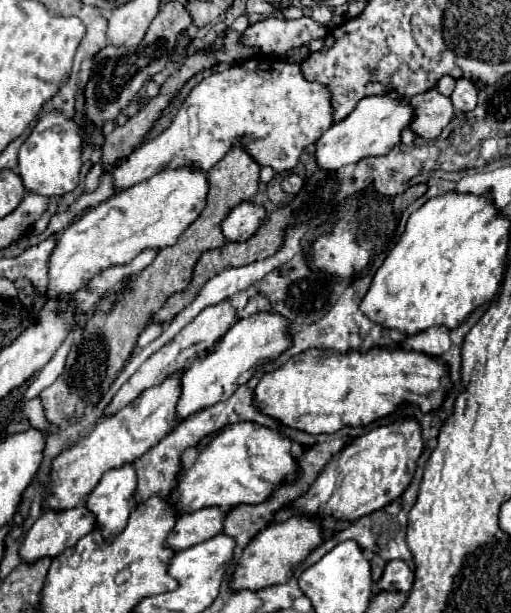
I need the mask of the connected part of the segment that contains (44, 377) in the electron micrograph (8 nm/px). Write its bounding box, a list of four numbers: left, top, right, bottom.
[25,333,73,399]

